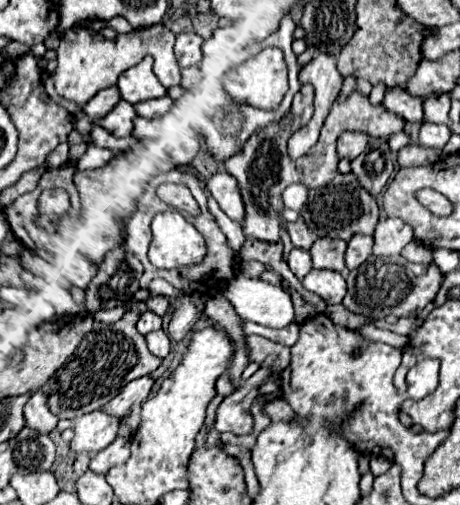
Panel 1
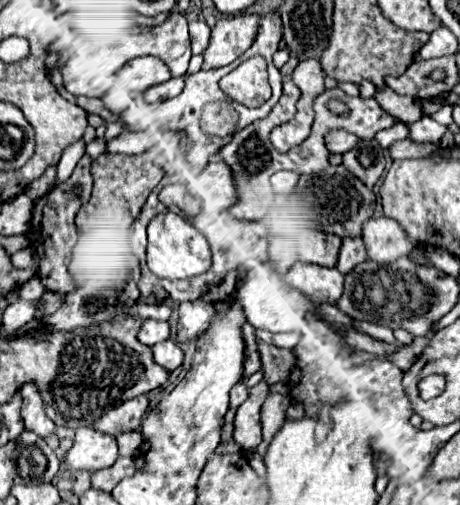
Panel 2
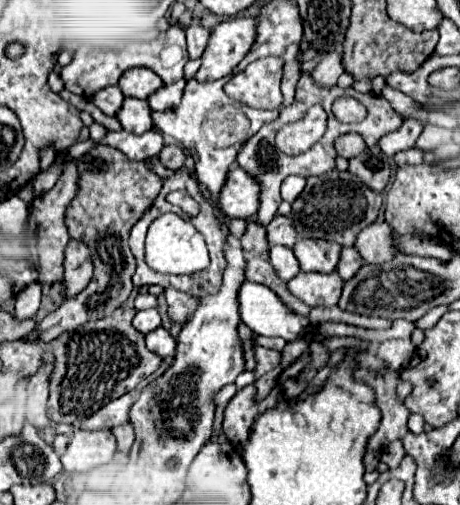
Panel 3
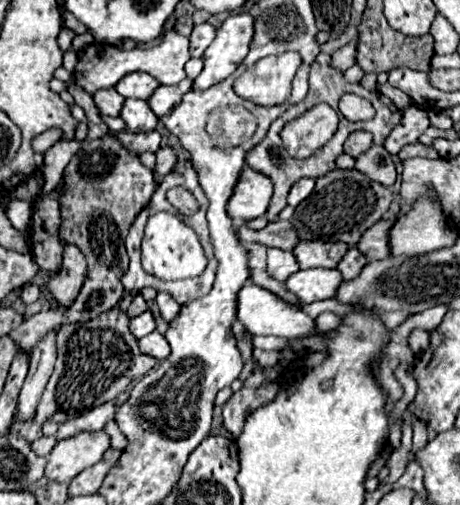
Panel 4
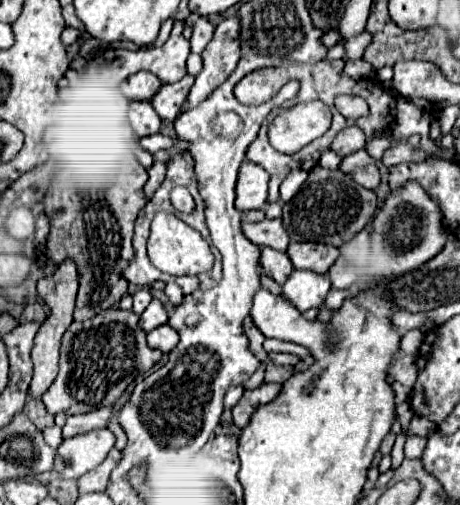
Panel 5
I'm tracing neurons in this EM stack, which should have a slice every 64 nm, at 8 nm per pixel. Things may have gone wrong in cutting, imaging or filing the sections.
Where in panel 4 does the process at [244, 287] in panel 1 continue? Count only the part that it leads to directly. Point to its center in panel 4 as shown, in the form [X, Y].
[265, 316]

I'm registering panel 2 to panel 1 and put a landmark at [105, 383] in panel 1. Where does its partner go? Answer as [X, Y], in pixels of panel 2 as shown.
[101, 395]

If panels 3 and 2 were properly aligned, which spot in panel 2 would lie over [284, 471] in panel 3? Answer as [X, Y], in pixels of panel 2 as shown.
[299, 472]

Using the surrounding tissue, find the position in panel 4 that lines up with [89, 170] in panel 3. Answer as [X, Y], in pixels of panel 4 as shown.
[88, 167]

